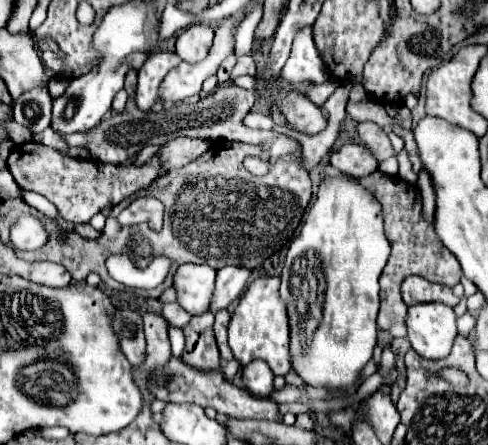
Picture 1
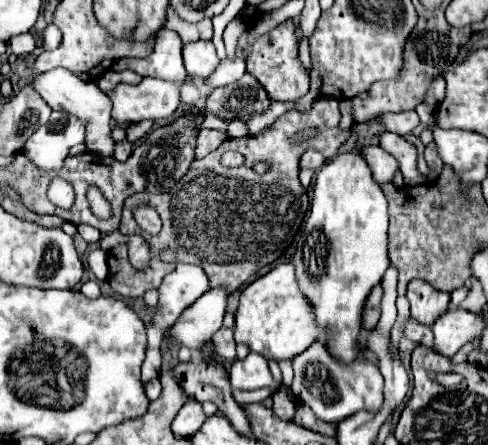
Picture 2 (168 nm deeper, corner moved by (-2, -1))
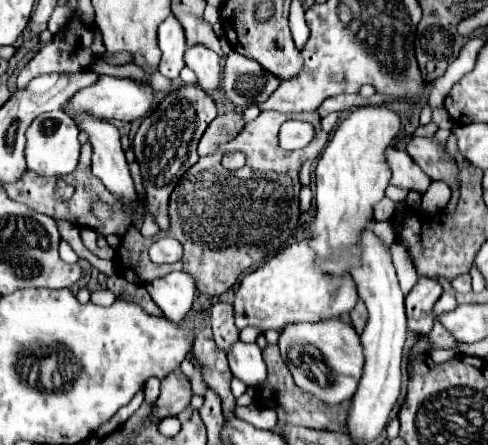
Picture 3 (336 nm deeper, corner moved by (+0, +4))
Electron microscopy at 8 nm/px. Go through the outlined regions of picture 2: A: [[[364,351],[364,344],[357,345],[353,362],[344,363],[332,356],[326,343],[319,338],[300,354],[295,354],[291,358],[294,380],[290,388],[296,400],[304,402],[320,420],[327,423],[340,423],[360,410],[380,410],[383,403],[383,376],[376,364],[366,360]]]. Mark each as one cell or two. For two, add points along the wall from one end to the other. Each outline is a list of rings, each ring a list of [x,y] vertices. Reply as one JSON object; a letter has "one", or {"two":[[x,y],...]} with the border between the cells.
{"A":"one"}

